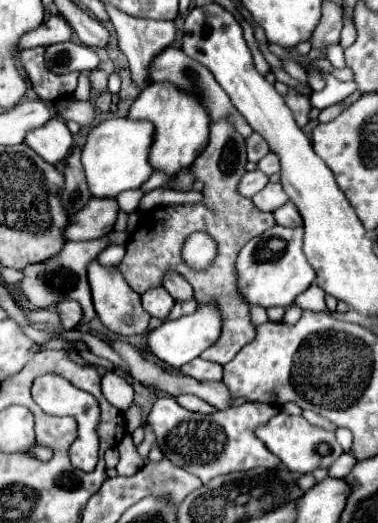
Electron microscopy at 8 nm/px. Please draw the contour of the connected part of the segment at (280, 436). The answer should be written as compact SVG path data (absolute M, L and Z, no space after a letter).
M278 413L264 427L256 429L256 435L268 447L268 451L272 451L276 457L280 457L280 461L292 473L298 473L298 475L310 473L310 471L314 471L318 467L320 469L328 469L344 453L344 449L336 441L334 431L326 431L322 427L310 425L302 415Z

